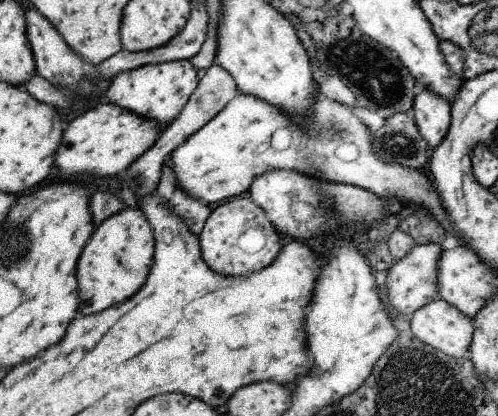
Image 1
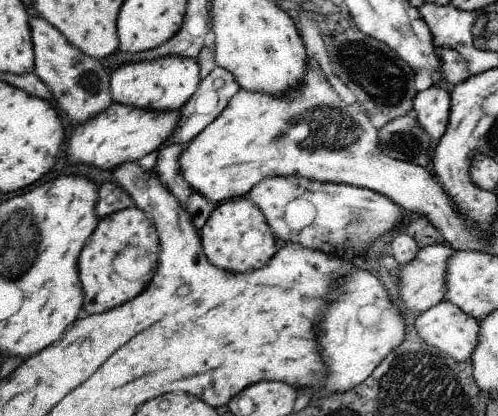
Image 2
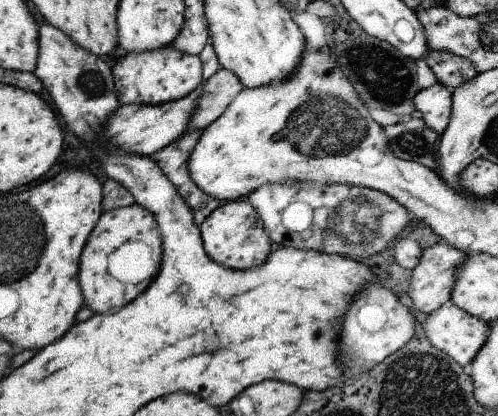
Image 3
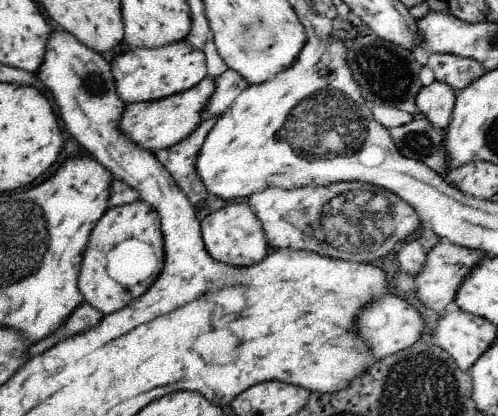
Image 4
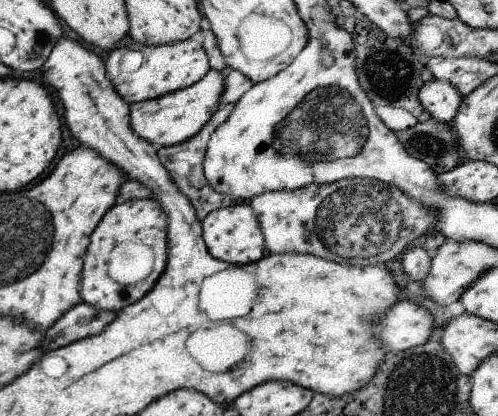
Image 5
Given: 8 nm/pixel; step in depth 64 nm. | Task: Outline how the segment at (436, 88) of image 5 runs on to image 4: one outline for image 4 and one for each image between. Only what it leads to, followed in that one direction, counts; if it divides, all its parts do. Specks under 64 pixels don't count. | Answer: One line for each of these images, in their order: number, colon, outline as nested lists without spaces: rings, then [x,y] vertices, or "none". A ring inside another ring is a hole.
4: [[[431,82],[427,88],[421,88],[415,96],[415,106],[419,110],[419,116],[427,118],[435,128],[445,130],[451,124],[453,108],[455,108],[457,92],[443,84],[443,82]]]

